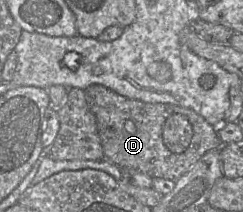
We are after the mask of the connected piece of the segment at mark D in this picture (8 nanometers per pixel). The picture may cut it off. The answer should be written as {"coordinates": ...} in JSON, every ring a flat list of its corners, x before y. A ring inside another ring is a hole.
{"coordinates":[[100,84,91,85,84,91,97,121,104,158,119,168,135,169,151,178,176,181,205,153,224,145,217,127,192,109,130,99]]}

